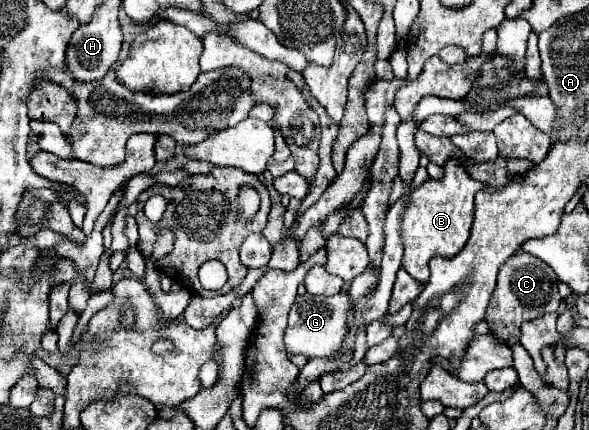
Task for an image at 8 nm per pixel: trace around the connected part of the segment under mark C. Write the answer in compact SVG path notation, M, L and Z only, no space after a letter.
M517 252L499 270L497 286L495 286L495 292L491 296L491 304L489 304L487 314L485 314L485 322L489 324L491 334L497 340L507 344L511 338L521 336L523 322L537 320L549 312L557 312L559 302L561 302L561 296L557 292L555 272L539 258L529 256L525 252Z

